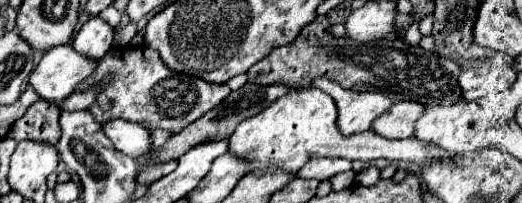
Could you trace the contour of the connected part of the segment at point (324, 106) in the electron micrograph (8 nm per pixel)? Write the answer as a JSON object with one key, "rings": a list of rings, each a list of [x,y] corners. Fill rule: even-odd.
{"rings":[[[315,87],[295,89],[287,93],[287,97],[281,97],[279,101],[269,105],[263,113],[245,119],[229,139],[229,153],[249,163],[247,173],[267,167],[295,173],[311,157],[341,157],[341,159],[363,161],[363,163],[373,163],[375,159],[387,159],[387,161],[407,161],[419,165],[453,159],[453,155],[447,153],[445,149],[419,141],[417,137],[409,137],[403,141],[387,141],[371,131],[343,137],[337,129],[335,101],[327,93]]]}

